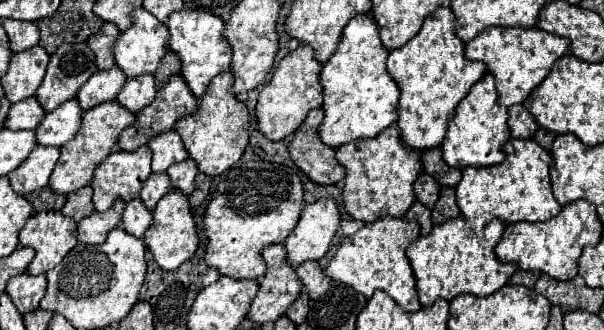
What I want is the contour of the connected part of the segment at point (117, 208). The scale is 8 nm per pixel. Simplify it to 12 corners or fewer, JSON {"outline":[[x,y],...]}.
{"outline":[[125,201],[105,213],[95,211],[77,225],[77,239],[105,243],[107,233],[121,225]]}

